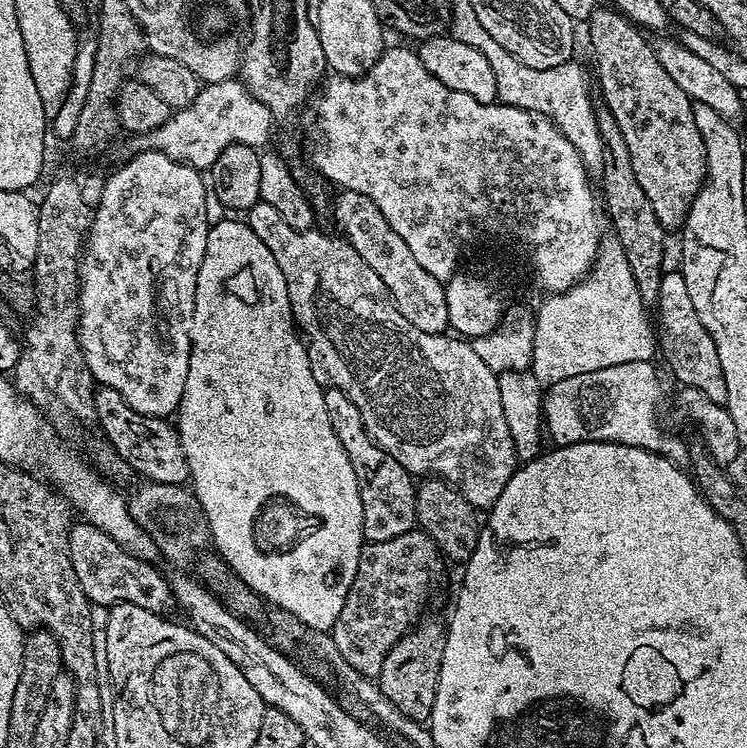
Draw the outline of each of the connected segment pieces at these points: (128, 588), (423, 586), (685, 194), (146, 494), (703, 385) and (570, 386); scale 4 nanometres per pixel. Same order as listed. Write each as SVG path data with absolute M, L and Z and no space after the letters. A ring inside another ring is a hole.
M80 522L69 531L68 557L86 598L93 605L133 604L159 616L171 613L168 611L174 608L169 577L163 576L155 568L155 563L127 552L122 545L114 542L114 538L110 538L110 534L98 530L93 524Z
M423 530L398 534L398 538L386 538L386 542L365 543L346 602L342 602L342 611L330 629L337 657L345 660L353 673L379 677L386 654L421 619L420 611L427 606L428 595L439 582L444 564L440 547Z
M601 6L596 9L595 14L588 17L586 27L588 27L588 40L592 43L592 56L596 59L596 76L600 79L600 92L604 95L603 103L614 114L614 122L618 122L618 130L622 130L622 134L626 138L626 147L630 149L630 162L634 162L634 174L638 174L638 186L642 186L646 198L650 198L650 206L654 206L654 214L658 216L658 222L661 226L665 230L679 229L687 217L692 200L698 194L701 185L705 183L707 174L706 150L703 146L702 136L699 134L694 122L694 110L692 108L694 101L684 93L682 86L678 86L678 82L674 82L674 78L670 78L670 74L666 74L666 66L662 66L662 62L658 62L655 47L650 43L650 40L648 44L647 38L644 37L647 35L629 20L623 12L613 10L608 6Z
M141 483L141 488L133 496L127 497L130 514L152 535L159 555L168 556L172 566L184 566L196 556L199 548L209 547L210 533L208 519L191 487L182 484Z
M680 270L665 271L661 275L654 311L654 324L658 329L658 352L661 357L664 355L669 370L681 380L684 388L697 388L710 402L725 405L725 375L722 374L722 365L718 360L714 340L706 327L702 326L702 321L694 310L693 299L690 298L686 280Z
M622 362L622 366L606 366L606 370L590 370L588 374L574 374L574 378L562 378L562 382L551 385L544 397L544 422L546 432L556 439L557 445L602 442L603 444L625 444L631 448L645 448L647 452L658 452L674 466L687 469L692 462L689 445L676 436L660 436L660 424L656 421L656 403L660 400L660 380L656 377L655 363Z

